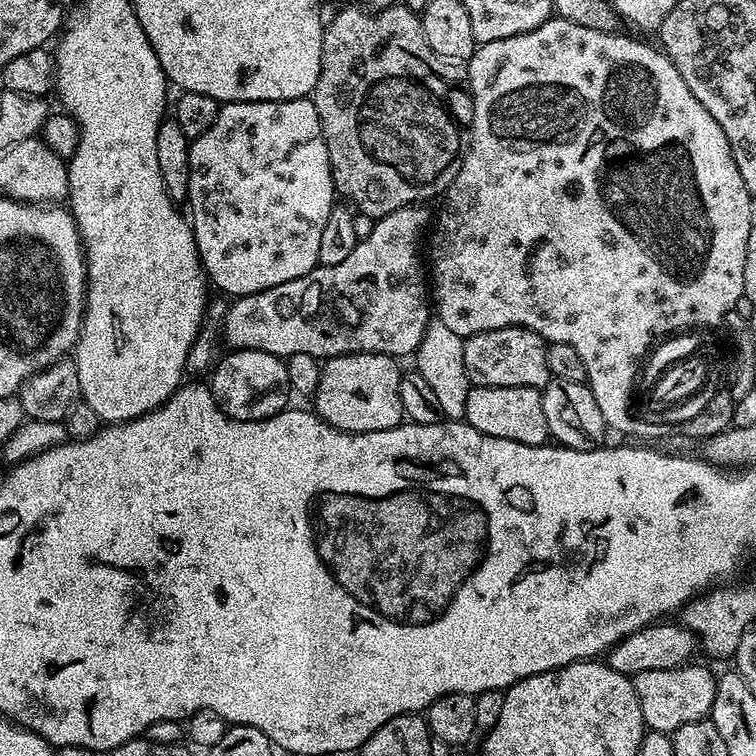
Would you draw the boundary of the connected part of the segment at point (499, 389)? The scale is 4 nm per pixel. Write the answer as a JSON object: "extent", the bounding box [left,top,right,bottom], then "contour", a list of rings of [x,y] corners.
{"extent":[464,386,549,446],"contour":[[[482,386],[469,387],[464,420],[474,430],[490,434],[494,438],[510,438],[510,442],[522,442],[526,446],[549,443],[546,410],[542,410],[543,391],[530,386]]]}

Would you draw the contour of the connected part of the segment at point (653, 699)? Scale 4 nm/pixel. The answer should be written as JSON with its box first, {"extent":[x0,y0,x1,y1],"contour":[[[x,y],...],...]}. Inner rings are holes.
{"extent":[634,663,718,734],"contour":[[[696,663],[670,670],[646,670],[634,677],[638,706],[642,706],[642,718],[651,731],[671,734],[686,726],[686,722],[698,722],[711,713],[718,676]]]}

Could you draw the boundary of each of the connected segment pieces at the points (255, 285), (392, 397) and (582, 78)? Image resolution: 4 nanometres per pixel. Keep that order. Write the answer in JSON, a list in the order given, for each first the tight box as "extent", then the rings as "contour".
[{"extent":[186,99,338,298],"contour":[[[311,99],[242,100],[221,103],[218,118],[214,118],[214,126],[210,126],[206,134],[191,141],[188,149],[190,150],[190,186],[186,207],[192,211],[192,216],[190,215],[192,233],[198,246],[200,262],[213,289],[221,288],[228,298],[249,296],[258,294],[262,290],[270,290],[270,286],[282,286],[282,282],[294,282],[294,278],[302,278],[302,274],[310,274],[310,270],[317,268],[320,264],[318,246],[322,246],[322,230],[326,230],[326,218],[330,218],[338,200],[338,193],[332,181],[330,154],[326,150],[318,110],[312,105]]]},{"extent":[314,352,405,432],"contour":[[[351,352],[323,361],[314,397],[314,411],[331,428],[342,432],[373,432],[396,428],[405,419],[398,386],[402,375],[393,357],[381,352]]]},{"extent":[426,18,754,436],"contour":[[[553,18],[538,26],[538,30],[479,45],[476,53],[466,61],[468,91],[472,94],[470,139],[462,170],[458,170],[458,178],[454,178],[443,197],[444,209],[437,220],[435,217],[426,244],[430,300],[434,305],[435,319],[440,320],[442,326],[454,330],[454,334],[465,338],[486,330],[529,328],[548,344],[566,342],[566,346],[574,346],[574,350],[578,350],[578,358],[582,358],[582,366],[586,366],[586,383],[594,394],[594,402],[598,402],[598,410],[602,410],[605,425],[611,431],[613,428],[628,436],[664,436],[670,432],[669,425],[651,424],[643,415],[635,416],[631,412],[642,365],[661,338],[681,330],[707,329],[707,324],[716,324],[719,320],[721,323],[735,309],[738,298],[744,294],[746,242],[754,222],[754,197],[746,190],[742,174],[738,174],[738,166],[732,157],[730,142],[726,142],[726,134],[722,134],[722,126],[718,126],[710,110],[706,110],[706,106],[690,94],[690,86],[682,82],[682,74],[678,74],[674,62],[670,62],[659,47],[651,48],[632,36],[620,35],[590,30],[587,26],[574,26],[574,22]]]}]

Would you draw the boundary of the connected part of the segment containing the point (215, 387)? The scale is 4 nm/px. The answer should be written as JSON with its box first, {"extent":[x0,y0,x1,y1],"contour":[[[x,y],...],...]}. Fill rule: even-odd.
{"extent":[210,348,290,420],"contour":[[[237,348],[227,354],[229,356],[221,355],[216,360],[210,372],[210,376],[212,376],[210,394],[216,400],[217,408],[235,420],[265,420],[271,416],[277,416],[289,407],[290,389],[286,378],[286,366],[281,357],[275,356],[271,350],[263,348]]]}

